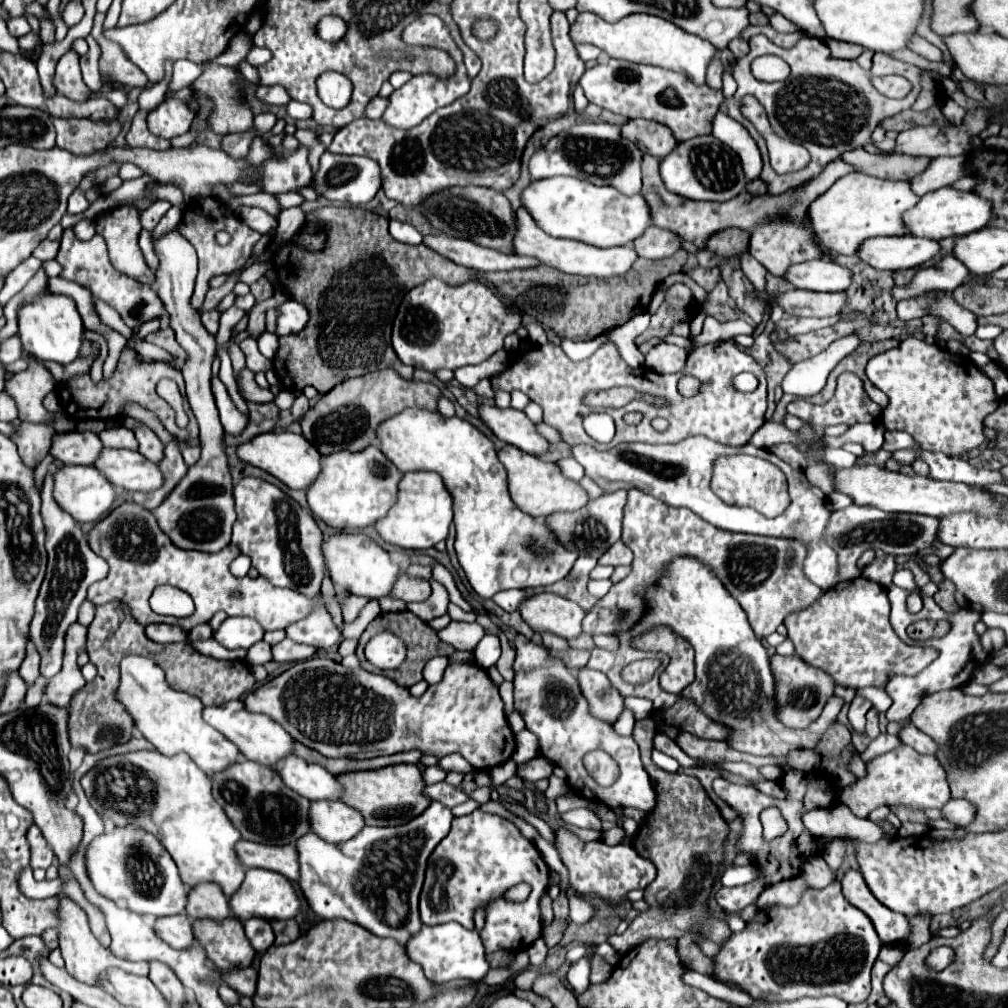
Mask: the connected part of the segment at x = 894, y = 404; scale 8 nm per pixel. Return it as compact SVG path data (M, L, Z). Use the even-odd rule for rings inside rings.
M908 336L900 342L900 346L874 356L866 366L866 374L870 382L880 388L890 400L882 416L884 426L908 432L924 450L942 452L948 456L962 456L968 450L978 448L986 442L982 432L984 418L998 408L998 396L994 392L992 382L968 356L952 354L946 348L938 348L936 344L926 344L924 340Z

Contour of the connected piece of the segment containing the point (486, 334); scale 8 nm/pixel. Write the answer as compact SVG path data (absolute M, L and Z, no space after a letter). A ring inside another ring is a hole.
M430 278L424 284L412 288L394 318L392 326L392 346L398 358L414 368L424 368L434 372L438 368L456 370L466 364L480 364L492 354L504 348L504 338L520 328L520 314L510 314L504 302L494 294L494 290L484 282L466 282L462 286L448 286L438 278Z

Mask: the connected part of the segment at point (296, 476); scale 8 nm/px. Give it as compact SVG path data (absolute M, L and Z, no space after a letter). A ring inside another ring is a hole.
M292 432L258 434L250 442L240 444L236 448L236 456L238 456L240 462L252 464L252 466L272 474L274 478L278 478L288 488L302 488L302 490L306 490L310 486L310 482L314 482L314 478L320 472L320 452L304 436L292 434Z

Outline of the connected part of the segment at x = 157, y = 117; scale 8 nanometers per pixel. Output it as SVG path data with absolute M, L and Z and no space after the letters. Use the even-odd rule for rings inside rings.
M166 100L156 110L146 116L148 130L160 138L174 138L186 134L194 122L196 110L192 110L184 100Z

